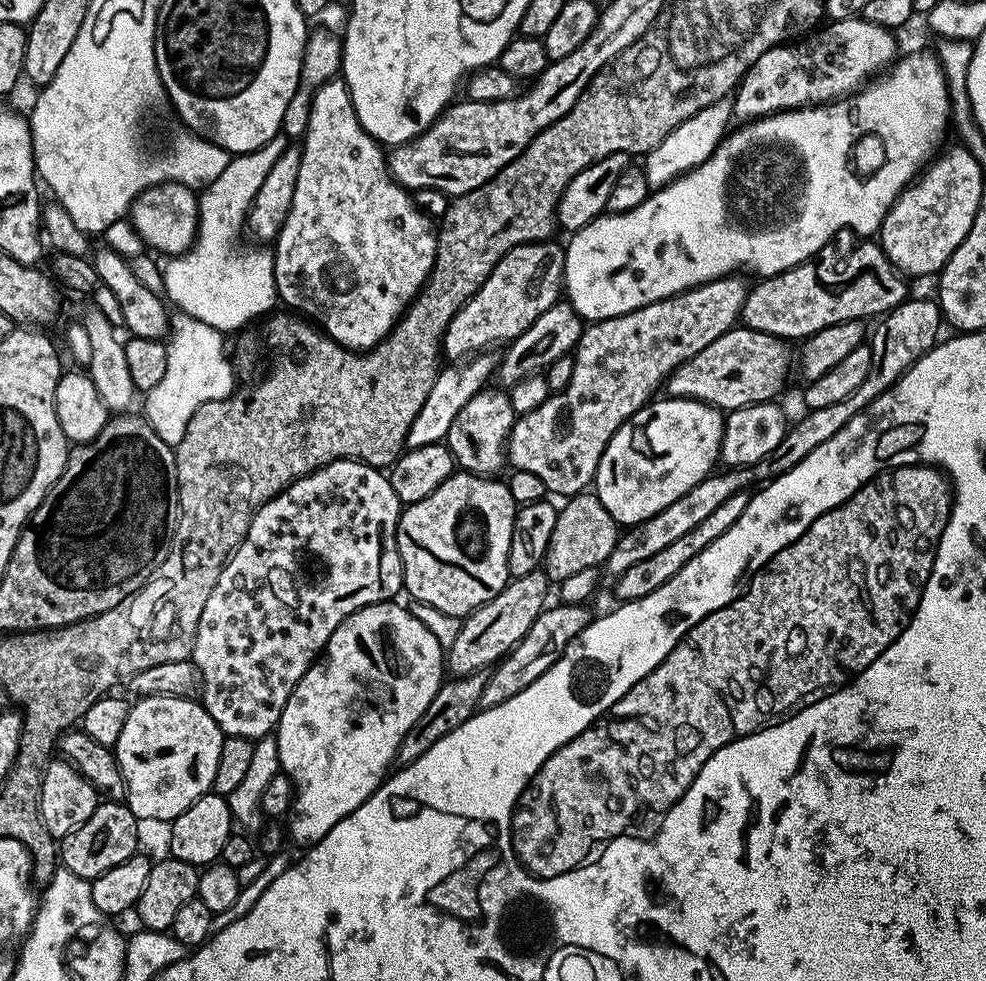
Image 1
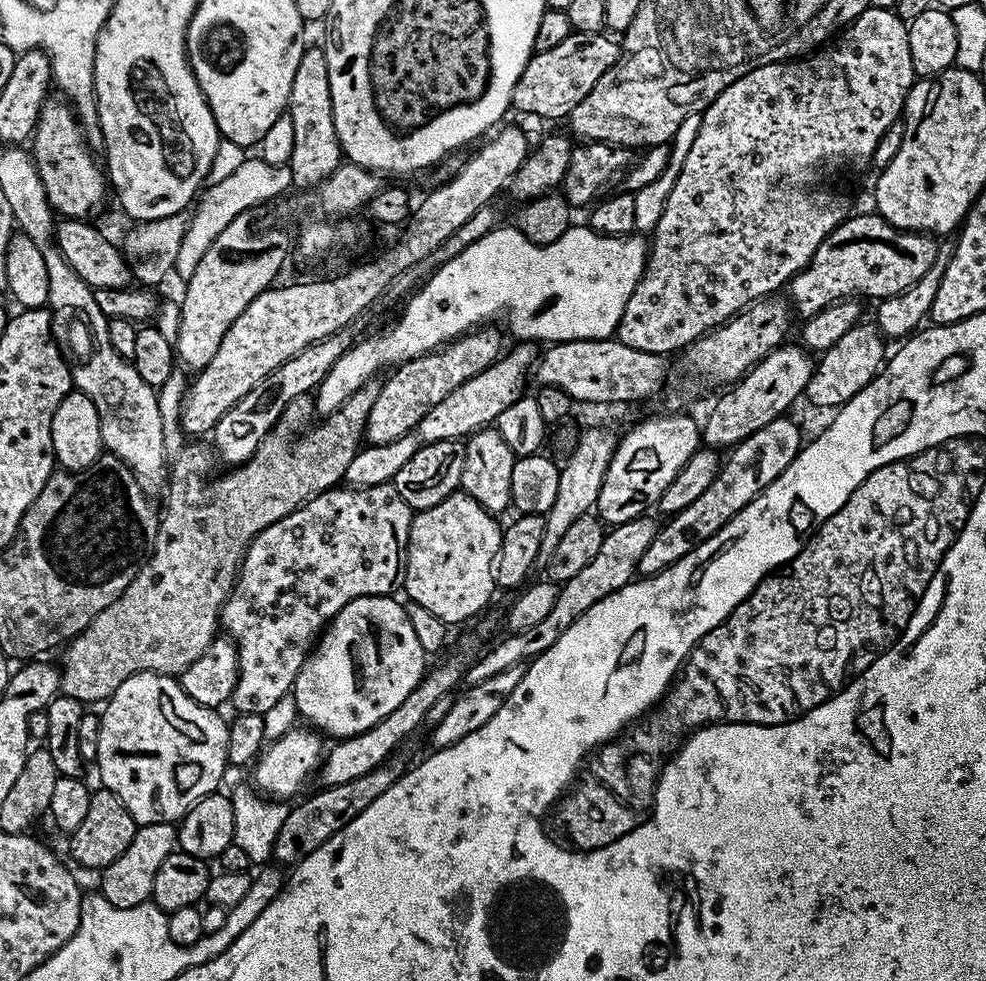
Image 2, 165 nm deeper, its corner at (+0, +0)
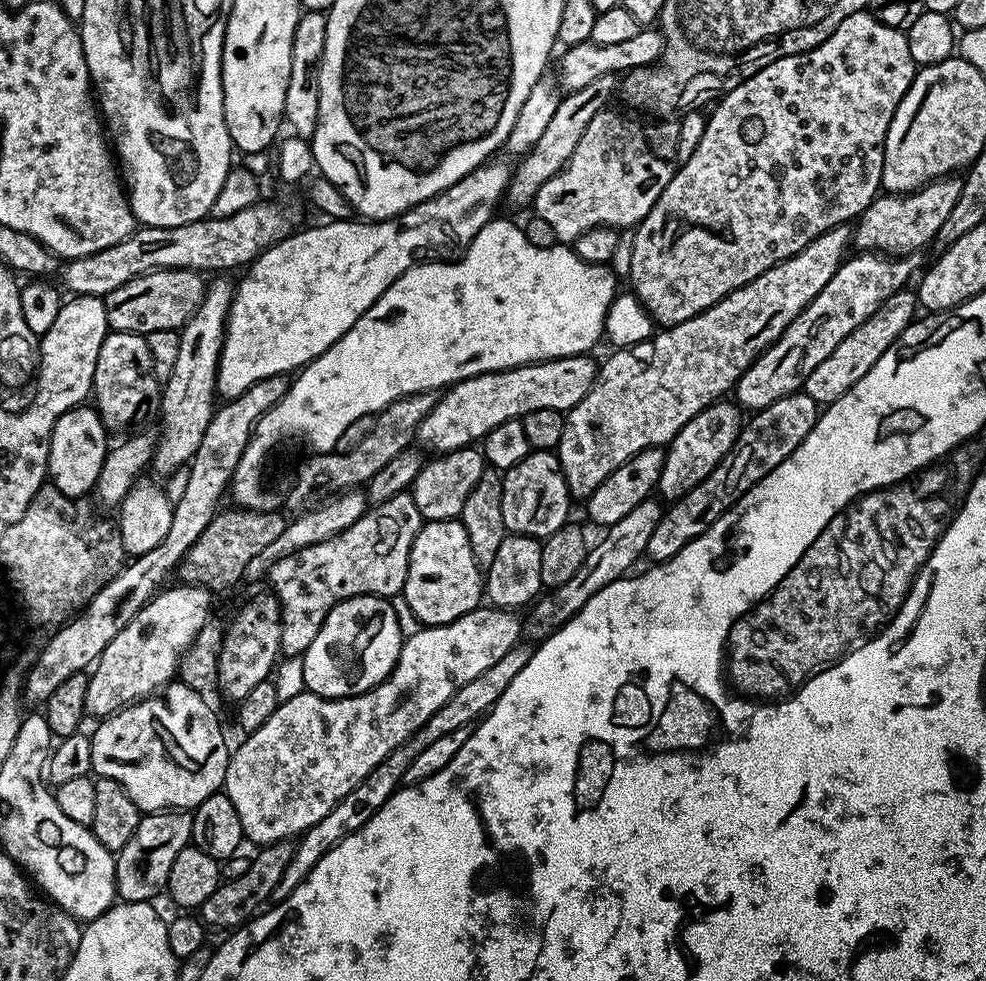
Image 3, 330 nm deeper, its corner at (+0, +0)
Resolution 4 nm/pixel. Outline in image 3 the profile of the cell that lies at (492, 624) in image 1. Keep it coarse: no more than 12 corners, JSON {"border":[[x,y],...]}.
{"border":[[848,224],[599,365],[573,501],[672,439],[834,278]]}

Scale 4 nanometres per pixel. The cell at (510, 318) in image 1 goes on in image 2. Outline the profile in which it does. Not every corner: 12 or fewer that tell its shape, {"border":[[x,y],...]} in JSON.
{"border":[[481,326],[407,360],[379,385],[367,443],[422,418],[502,355]]}

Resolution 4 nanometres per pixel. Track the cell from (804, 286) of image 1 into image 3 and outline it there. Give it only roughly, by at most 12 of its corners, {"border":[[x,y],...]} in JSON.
{"border":[[949,174],[907,194],[880,194],[854,244],[889,256],[935,241],[962,194]]}

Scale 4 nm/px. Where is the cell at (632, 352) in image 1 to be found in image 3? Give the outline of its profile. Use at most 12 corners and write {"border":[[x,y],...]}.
{"border":[[865,10],[723,93],[632,232],[672,328],[861,216],[918,65]]}

